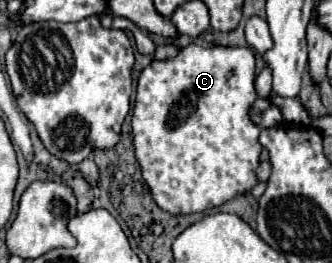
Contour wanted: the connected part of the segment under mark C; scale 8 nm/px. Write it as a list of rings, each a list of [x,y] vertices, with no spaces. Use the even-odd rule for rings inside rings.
[[[189,44],[187,48],[183,48],[175,58],[169,60],[153,60],[139,76],[139,86],[137,86],[137,98],[135,98],[135,108],[133,108],[133,144],[135,144],[135,156],[139,160],[141,166],[141,176],[143,182],[147,184],[151,198],[155,200],[155,204],[169,212],[169,214],[191,214],[191,212],[203,212],[209,208],[217,208],[223,202],[241,196],[241,194],[249,194],[255,186],[257,186],[257,168],[261,162],[261,142],[259,142],[259,134],[261,128],[251,120],[249,112],[253,108],[257,100],[257,92],[255,92],[255,54],[251,48],[229,48],[229,46],[197,46],[197,44]]]

